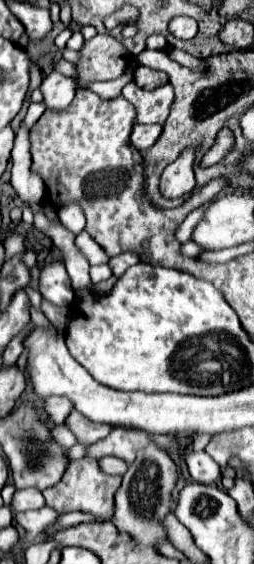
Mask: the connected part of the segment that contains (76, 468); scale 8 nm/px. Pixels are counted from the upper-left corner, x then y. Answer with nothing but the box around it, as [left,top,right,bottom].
[43,458,121,520]

